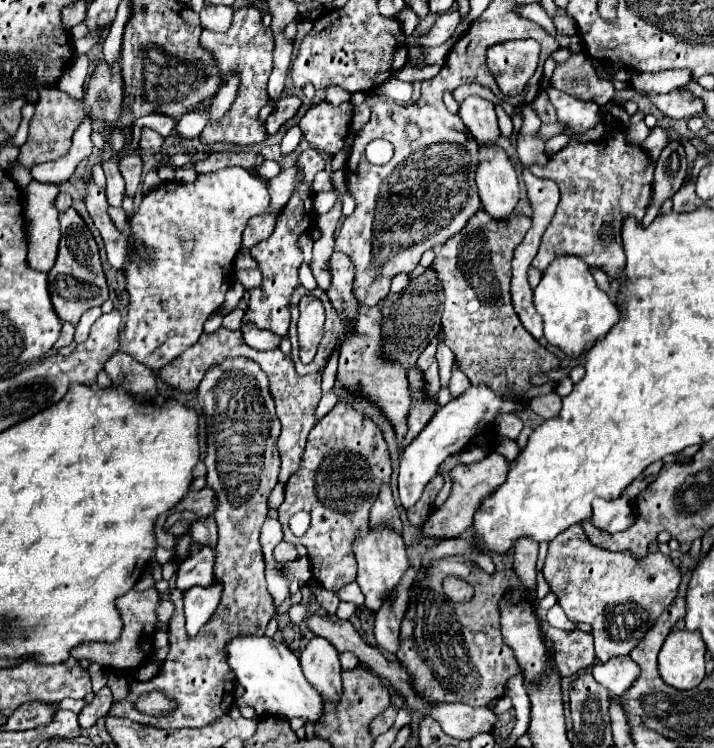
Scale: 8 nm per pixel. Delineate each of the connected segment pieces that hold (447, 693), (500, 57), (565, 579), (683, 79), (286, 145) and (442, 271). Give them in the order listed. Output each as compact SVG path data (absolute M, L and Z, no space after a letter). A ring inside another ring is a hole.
M450 558L436 560L428 576L412 588L410 608L400 628L398 660L412 676L414 690L432 702L466 702L470 706L488 706L490 700L500 698L506 690L506 680L520 674L518 662L510 646L500 636L498 602L504 590L512 588L514 600L518 600L520 582L514 572L486 574L478 566L456 560L460 574L450 568ZM446 576L458 576L474 588L470 602L454 602L446 598L442 580Z
M512 40L488 48L486 64L504 96L516 96L524 90L536 70L538 52L536 40Z
M578 524L566 528L560 536L556 536L556 540L550 542L544 576L550 582L550 588L556 592L558 604L564 608L566 616L574 622L588 622L594 628L596 654L606 656L606 660L612 656L630 654L632 648L636 648L636 644L646 636L648 628L652 628L660 614L668 608L668 604L674 602L680 586L680 570L672 564L670 556L656 552L648 554L640 564L636 564L636 560L624 552L608 552L592 546Z
M666 70L658 74L634 74L630 78L634 90L638 92L656 92L656 94L668 94L670 90L690 82L688 70Z
M290 126L290 128L286 130L284 138L282 138L282 154L290 154L290 152L298 146L300 138L302 138L300 128L298 128L298 126Z
M480 210L456 236L438 248L432 264L446 296L442 312L444 344L454 352L458 370L462 370L472 384L488 384L500 398L524 406L528 406L524 392L534 388L530 378L560 368L560 360L528 334L512 308L510 262L528 228L528 216L516 214L508 224L500 224Z

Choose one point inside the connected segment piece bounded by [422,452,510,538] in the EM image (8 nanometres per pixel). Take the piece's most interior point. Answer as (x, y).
(473, 484)

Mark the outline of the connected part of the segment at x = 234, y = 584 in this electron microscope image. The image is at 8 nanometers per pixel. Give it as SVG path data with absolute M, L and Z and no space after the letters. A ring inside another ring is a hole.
M228 358L224 364L212 366L206 374L204 380L198 386L198 398L206 416L208 424L208 452L206 452L206 470L208 470L208 486L216 492L218 506L214 512L214 518L218 522L218 558L216 558L216 582L222 588L222 598L208 620L204 628L194 638L186 636L184 628L184 614L182 614L182 592L172 588L170 590L170 600L176 606L176 612L172 616L172 622L168 626L170 632L170 652L156 678L146 682L136 682L132 690L128 692L128 698L112 705L108 715L118 716L153 727L164 729L178 729L188 726L188 728L204 728L208 724L214 724L222 716L226 716L234 704L234 684L236 676L226 664L226 652L224 652L224 642L236 634L258 634L262 636L266 632L266 624L270 616L274 614L272 606L272 596L266 590L266 578L264 578L264 558L262 558L262 548L258 542L260 528L264 524L264 518L268 514L268 496L278 484L278 472L280 472L280 454L278 454L278 436L280 436L280 420L274 410L274 400L268 388L268 376L260 370L260 366L254 360L248 358ZM150 692L162 692L168 698L176 702L176 708L165 716L149 716L137 711L135 704L137 699Z

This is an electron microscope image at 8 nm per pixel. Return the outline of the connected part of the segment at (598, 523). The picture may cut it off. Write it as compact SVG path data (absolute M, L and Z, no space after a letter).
M620 496L616 500L596 498L592 502L592 524L608 534L622 532L634 522L634 502L628 496Z

